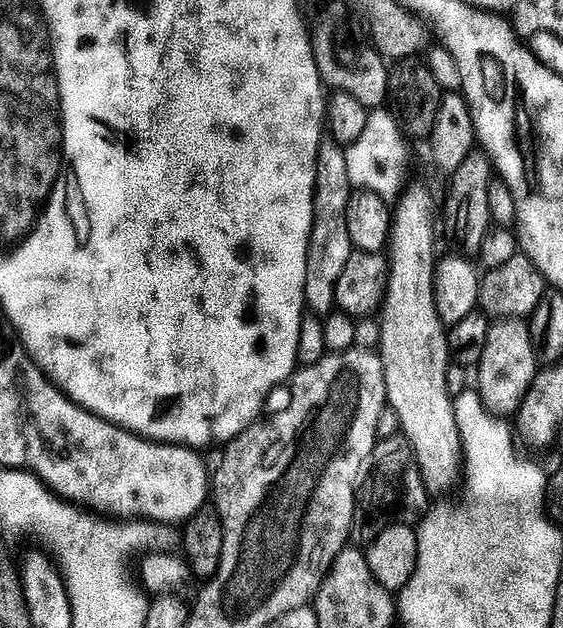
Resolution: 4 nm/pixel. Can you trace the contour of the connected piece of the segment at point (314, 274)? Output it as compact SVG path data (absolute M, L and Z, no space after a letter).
M330 137L323 138L322 147L318 150L318 176L314 190L314 228L310 234L308 269L306 270L306 306L314 315L325 317L331 314L336 304L336 285L340 281L340 273L348 266L348 261L356 250L352 237L348 237L348 201L352 194L352 186L348 175L346 151Z

